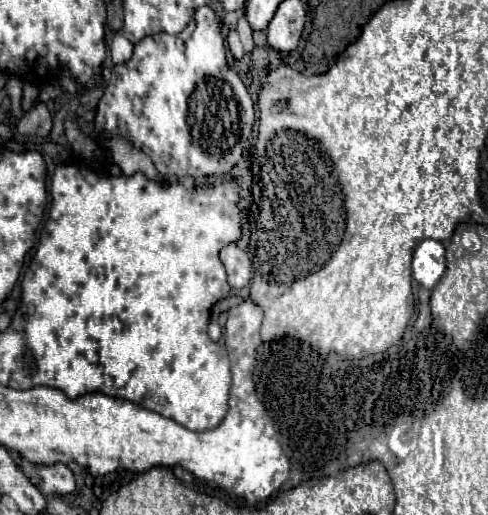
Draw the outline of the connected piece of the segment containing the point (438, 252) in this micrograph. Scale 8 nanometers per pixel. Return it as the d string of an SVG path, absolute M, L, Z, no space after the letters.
M423 240L413 254L413 278L433 288L445 272L445 246L437 240Z

